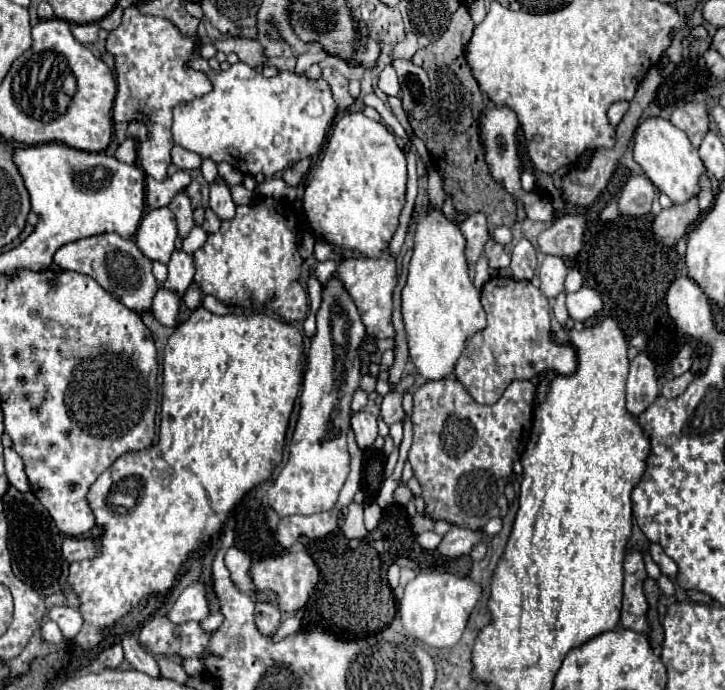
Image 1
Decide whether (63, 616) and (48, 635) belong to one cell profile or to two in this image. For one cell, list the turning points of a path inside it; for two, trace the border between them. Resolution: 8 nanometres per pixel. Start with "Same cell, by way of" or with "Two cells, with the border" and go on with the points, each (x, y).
Two cells, with the border (49, 620), (53, 620), (59, 626), (59, 629), (61, 630), (64, 639)

